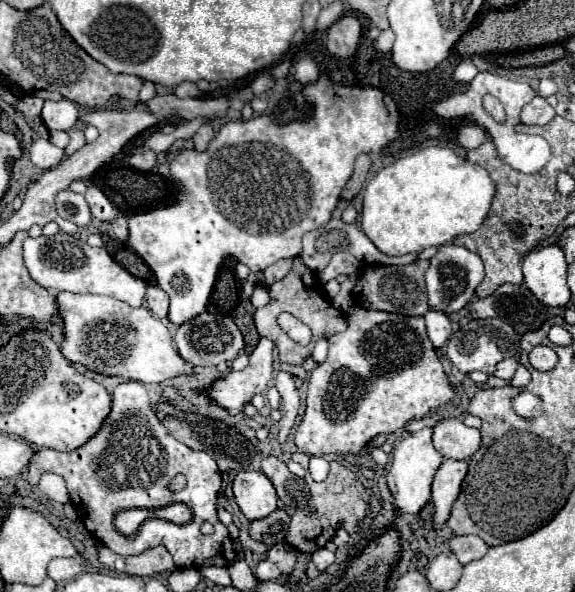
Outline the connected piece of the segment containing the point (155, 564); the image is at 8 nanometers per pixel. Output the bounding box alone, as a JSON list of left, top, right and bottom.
[97,546,175,576]

